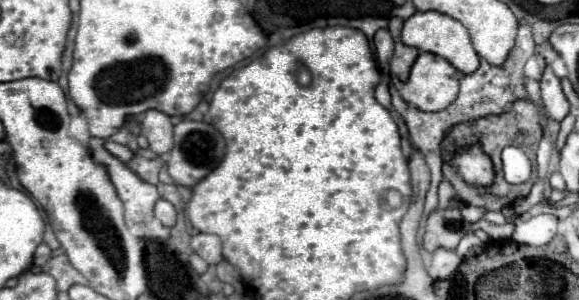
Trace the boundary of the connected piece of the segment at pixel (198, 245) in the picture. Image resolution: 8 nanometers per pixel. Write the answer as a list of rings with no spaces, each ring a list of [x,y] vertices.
[[[197,233],[191,239],[191,249],[199,257],[203,257],[207,263],[219,263],[219,261],[223,261],[223,255],[221,255],[221,239],[217,235]]]

